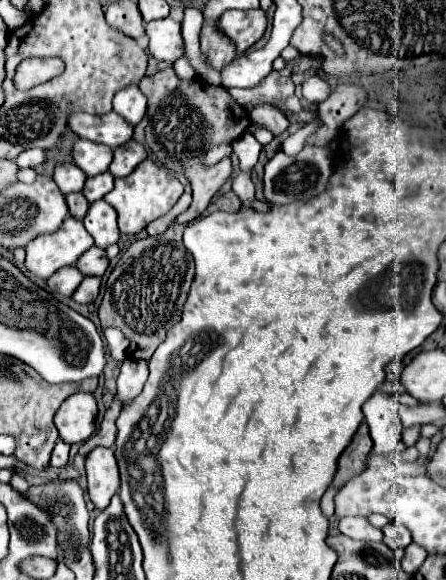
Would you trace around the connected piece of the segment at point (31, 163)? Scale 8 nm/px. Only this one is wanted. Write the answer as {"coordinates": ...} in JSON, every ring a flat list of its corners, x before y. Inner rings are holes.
{"coordinates":[[33,148,33,150,25,150,19,154,17,164,19,168,37,168,39,164,45,162,45,152,41,148]]}

